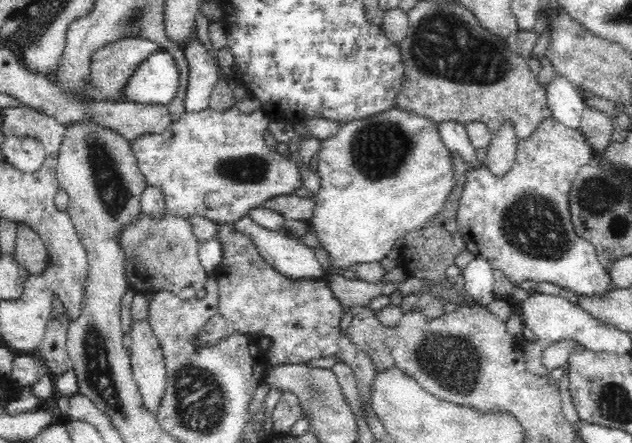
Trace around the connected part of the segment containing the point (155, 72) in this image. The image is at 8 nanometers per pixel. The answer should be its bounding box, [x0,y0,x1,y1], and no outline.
[122,49,180,105]

